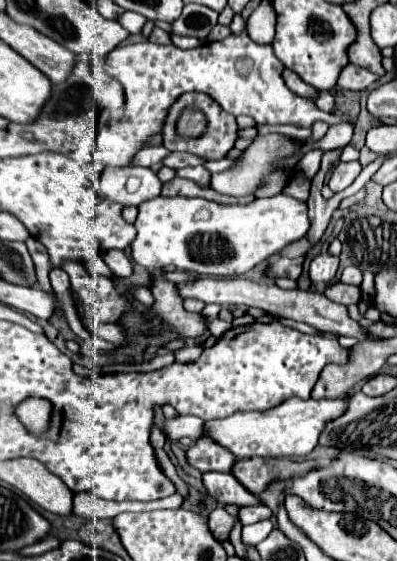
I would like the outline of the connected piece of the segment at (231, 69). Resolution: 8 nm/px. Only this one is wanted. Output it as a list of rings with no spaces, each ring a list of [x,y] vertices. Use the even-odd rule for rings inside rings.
[[[246,30],[240,34],[230,34],[228,38],[220,42],[208,42],[204,48],[192,48],[192,50],[180,50],[172,44],[160,46],[152,42],[142,42],[142,44],[128,44],[128,46],[118,46],[112,50],[106,60],[106,72],[114,76],[122,86],[126,94],[126,106],[124,106],[124,120],[114,124],[114,126],[102,126],[96,136],[96,148],[104,160],[106,166],[128,166],[134,154],[140,150],[140,146],[154,134],[160,134],[162,122],[166,116],[168,106],[184,92],[204,92],[210,94],[226,112],[238,116],[246,114],[256,120],[256,124],[294,124],[302,128],[310,128],[312,122],[324,120],[328,124],[334,124],[336,118],[318,110],[310,100],[300,98],[288,86],[284,84],[282,78],[282,62],[274,56],[270,44],[256,44]]]

